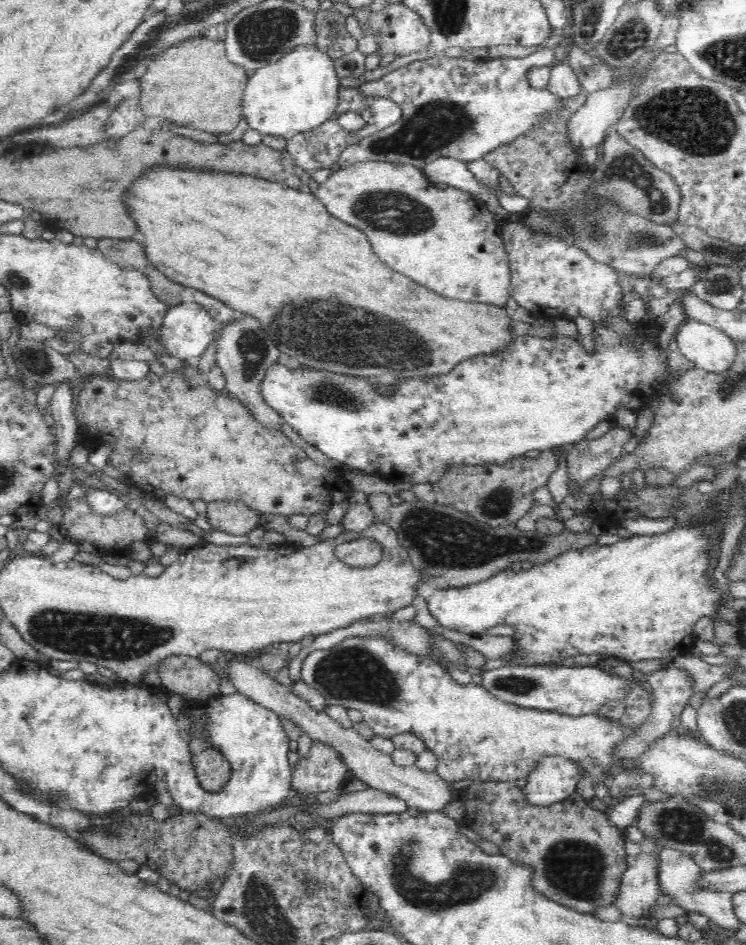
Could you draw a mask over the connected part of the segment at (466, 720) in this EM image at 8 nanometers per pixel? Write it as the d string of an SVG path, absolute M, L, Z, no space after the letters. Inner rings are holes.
M350 637L332 648L314 650L303 661L300 673L300 681L308 688L316 689L328 705L359 710L362 721L372 728L375 735L392 739L396 734L410 733L422 739L427 749L438 758L438 775L448 782L456 782L459 788L470 781L516 782L526 779L538 765L539 758L560 755L572 759L578 768L583 769L576 792L591 800L596 798L594 785L606 783L607 770L613 771L613 775L619 774L615 769L613 749L635 730L634 727L623 726L620 720L606 721L594 713L570 717L504 702L481 684L461 685L434 659L408 653L384 637Z

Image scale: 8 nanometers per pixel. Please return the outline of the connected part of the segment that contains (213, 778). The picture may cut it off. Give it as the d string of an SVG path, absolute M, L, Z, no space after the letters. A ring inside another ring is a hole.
M200 735L192 742L195 752L196 775L204 790L216 792L224 786L232 773L229 763L208 742L200 742Z

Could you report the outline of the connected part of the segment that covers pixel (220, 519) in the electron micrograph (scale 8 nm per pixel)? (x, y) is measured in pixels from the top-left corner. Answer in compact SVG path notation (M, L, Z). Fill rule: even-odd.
M242 498L225 499L207 503L207 518L214 530L228 535L248 535L260 523L261 512L248 506Z

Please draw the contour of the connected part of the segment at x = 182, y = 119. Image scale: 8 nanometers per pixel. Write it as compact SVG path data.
M205 36L184 39L152 60L146 74L137 79L141 86L139 106L142 117L160 116L180 126L197 128L217 137L232 132L242 118L241 102L248 76L243 66L238 66L227 57L225 41L214 41Z

